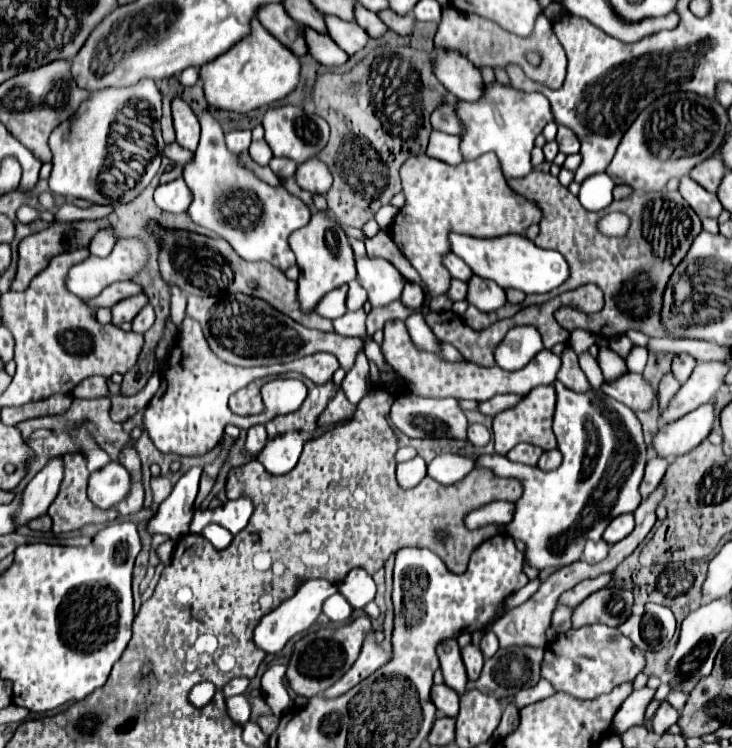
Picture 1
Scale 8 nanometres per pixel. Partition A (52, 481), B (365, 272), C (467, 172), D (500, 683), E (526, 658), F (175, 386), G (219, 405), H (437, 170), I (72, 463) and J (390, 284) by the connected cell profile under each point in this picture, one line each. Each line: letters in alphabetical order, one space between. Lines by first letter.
A
B J
C H
D E
F G
I

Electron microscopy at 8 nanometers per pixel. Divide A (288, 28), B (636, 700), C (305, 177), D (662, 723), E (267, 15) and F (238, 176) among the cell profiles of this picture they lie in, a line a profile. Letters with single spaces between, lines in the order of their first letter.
A E
B
C
D
F

